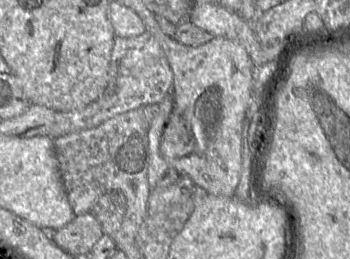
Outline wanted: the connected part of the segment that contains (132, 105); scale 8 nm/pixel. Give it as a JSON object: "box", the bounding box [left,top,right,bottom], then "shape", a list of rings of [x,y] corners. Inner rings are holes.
{"box":[48,33,173,137],"shape":[[[149,33],[132,38],[115,37],[109,66],[108,85],[99,99],[76,112],[57,113],[48,137],[95,128],[110,118],[147,105],[158,105],[173,86],[173,72],[158,41]]]}

